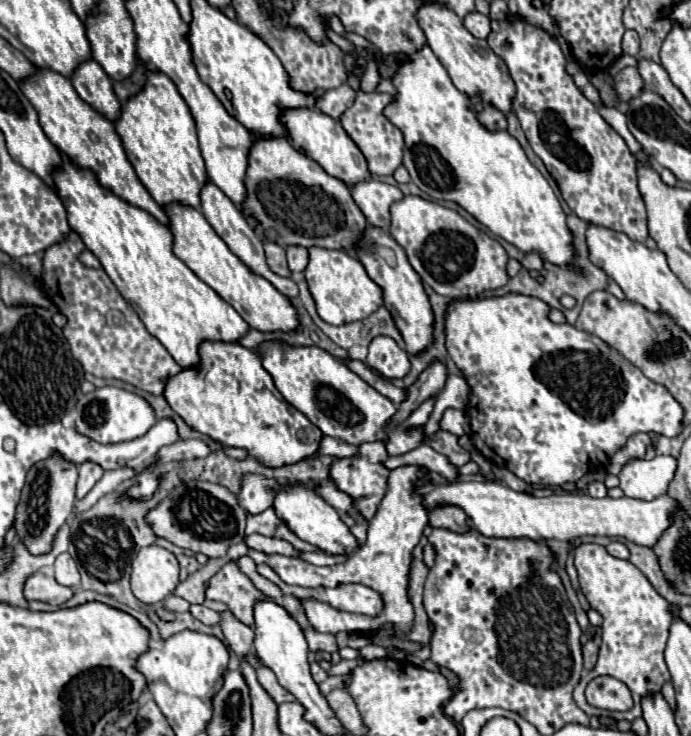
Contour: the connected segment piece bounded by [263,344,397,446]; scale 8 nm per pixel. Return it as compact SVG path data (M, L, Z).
M263 344L263 368L271 374L277 390L283 398L303 412L325 436L343 440L353 446L365 442L389 440L389 424L397 414L397 406L355 372L351 372L339 358L317 348L295 348L281 344Z

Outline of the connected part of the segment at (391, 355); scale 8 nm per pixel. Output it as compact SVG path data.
M377 336L369 344L369 356L365 364L387 380L403 378L411 366L409 354L393 338L387 338L387 336Z

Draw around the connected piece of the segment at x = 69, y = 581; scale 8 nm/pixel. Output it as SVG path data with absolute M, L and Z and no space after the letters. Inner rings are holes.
M67 552L59 554L55 560L55 580L63 586L71 586L71 588L79 586L79 572L75 560Z

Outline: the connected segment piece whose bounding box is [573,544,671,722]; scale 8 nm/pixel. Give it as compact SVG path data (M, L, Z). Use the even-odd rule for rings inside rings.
M581 544L575 548L575 568L579 574L581 590L593 610L603 616L599 660L591 672L587 672L577 684L573 698L587 716L611 716L615 720L635 720L641 716L641 700L659 692L669 680L669 670L663 660L663 650L669 632L669 602L651 586L639 568L627 560L613 558L603 546ZM597 676L613 676L627 684L633 694L635 706L627 712L601 712L591 708L585 700L585 686Z

